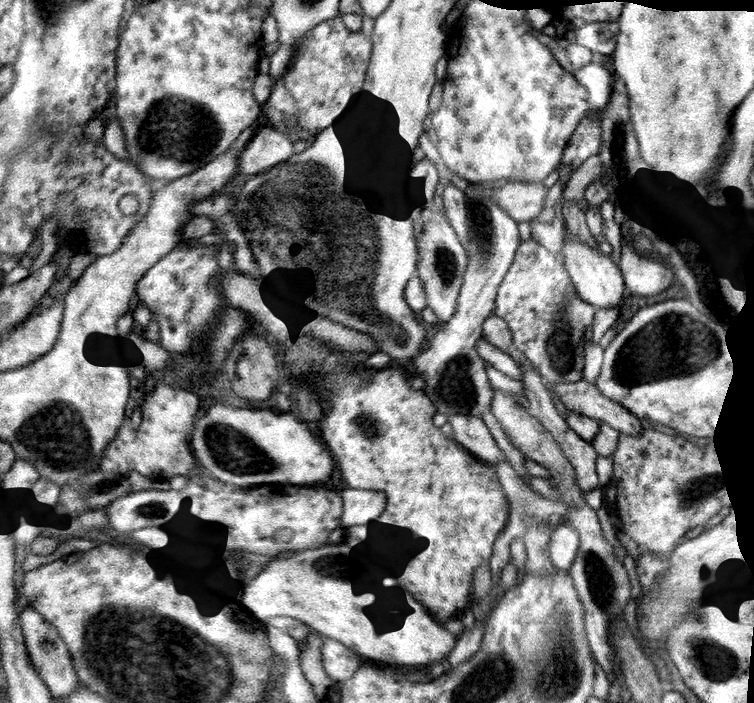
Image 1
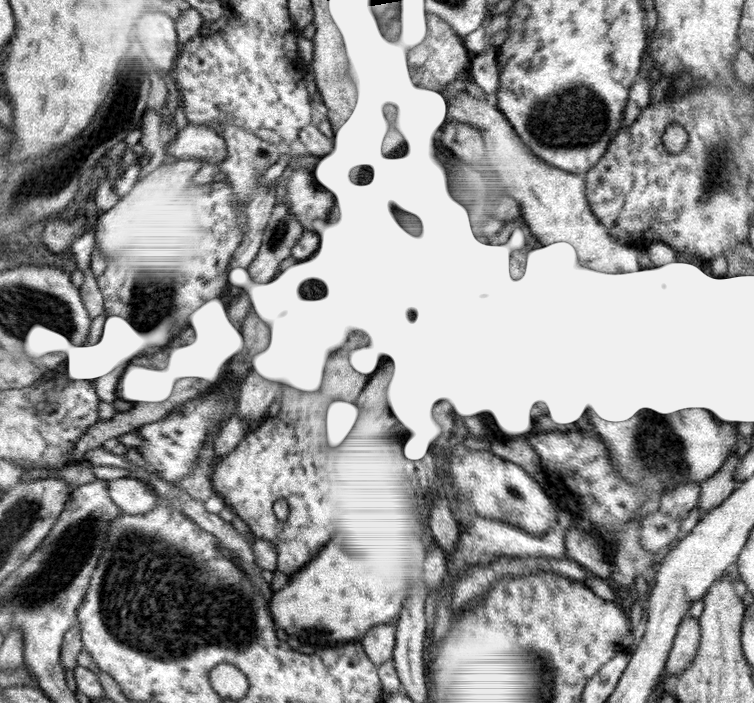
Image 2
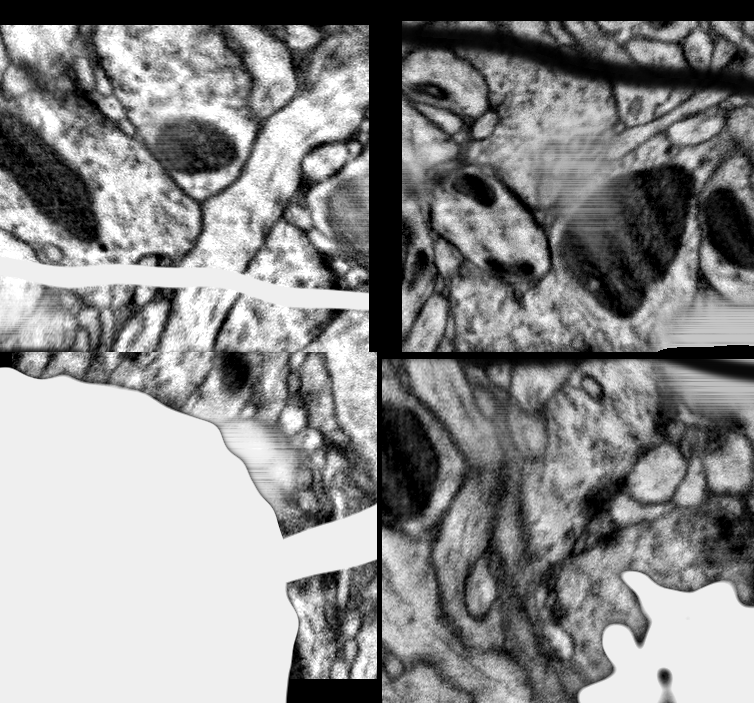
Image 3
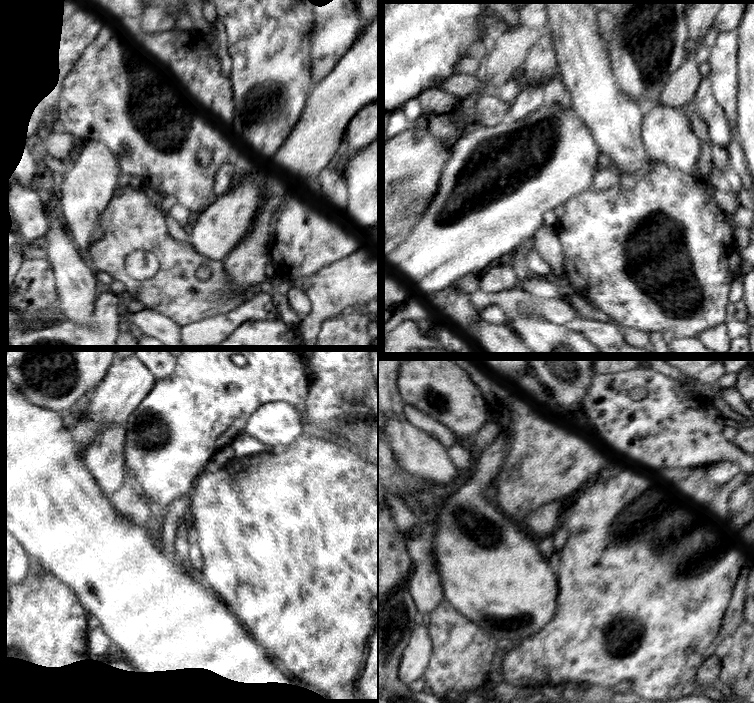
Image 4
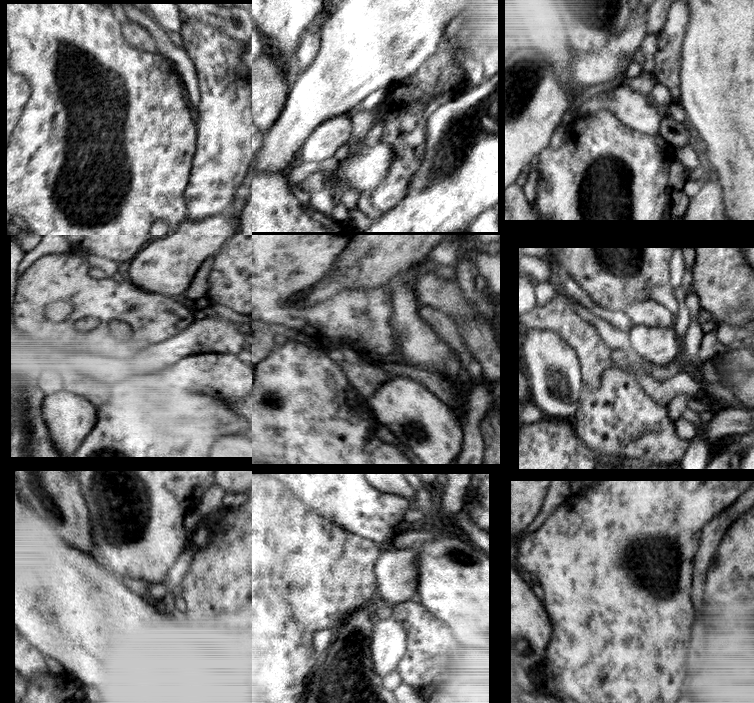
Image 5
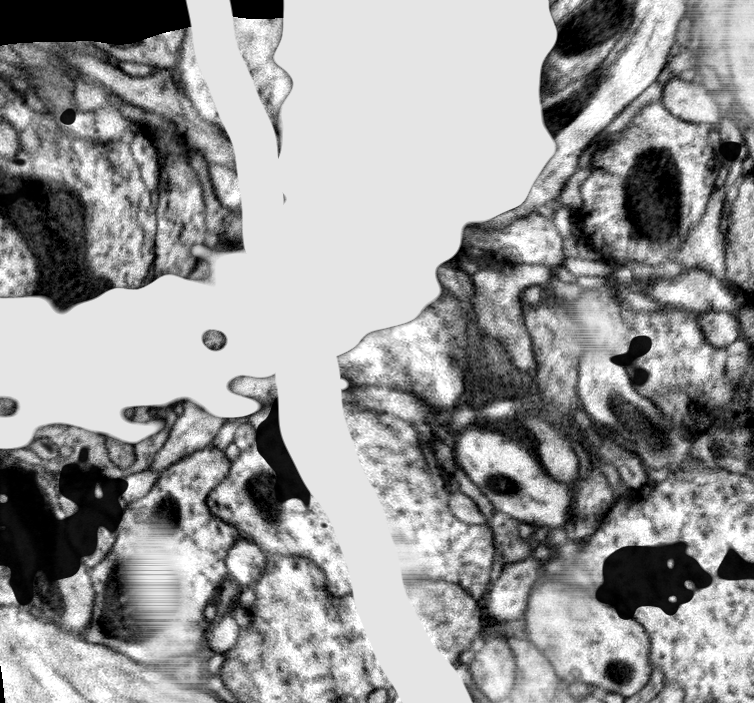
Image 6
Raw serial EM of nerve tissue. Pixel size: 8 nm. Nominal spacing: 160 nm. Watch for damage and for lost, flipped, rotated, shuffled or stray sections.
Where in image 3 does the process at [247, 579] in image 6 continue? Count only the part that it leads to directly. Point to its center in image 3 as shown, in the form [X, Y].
[657, 477]

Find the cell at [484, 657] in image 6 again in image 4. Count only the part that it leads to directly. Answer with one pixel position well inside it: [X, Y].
[414, 662]

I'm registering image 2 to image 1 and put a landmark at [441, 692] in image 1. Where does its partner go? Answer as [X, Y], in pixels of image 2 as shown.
[279, 651]

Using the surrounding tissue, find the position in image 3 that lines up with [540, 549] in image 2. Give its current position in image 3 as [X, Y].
[643, 513]

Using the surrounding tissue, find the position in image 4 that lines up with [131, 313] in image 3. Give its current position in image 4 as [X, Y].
[208, 206]

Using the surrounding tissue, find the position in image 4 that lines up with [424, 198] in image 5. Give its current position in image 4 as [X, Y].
[444, 221]

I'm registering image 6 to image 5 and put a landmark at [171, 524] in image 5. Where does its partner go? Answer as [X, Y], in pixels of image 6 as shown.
[198, 613]

